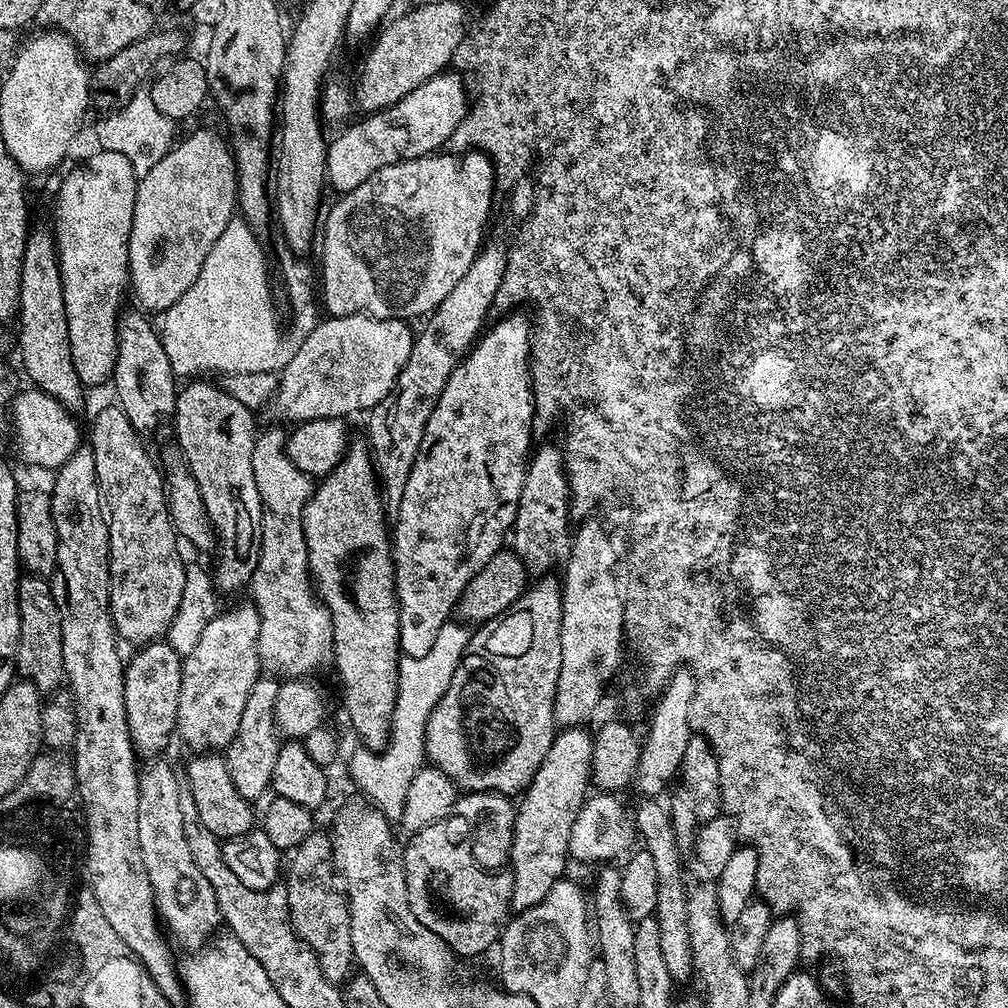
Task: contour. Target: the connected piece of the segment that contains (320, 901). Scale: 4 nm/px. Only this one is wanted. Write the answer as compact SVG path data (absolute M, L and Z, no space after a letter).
M313 830L291 853L291 860L284 870L284 885L287 890L287 906L290 910L292 929L304 944L310 946L318 958L319 968L326 979L340 984L354 966L353 939L350 938L350 918L347 897L337 888L332 866L331 837Z

